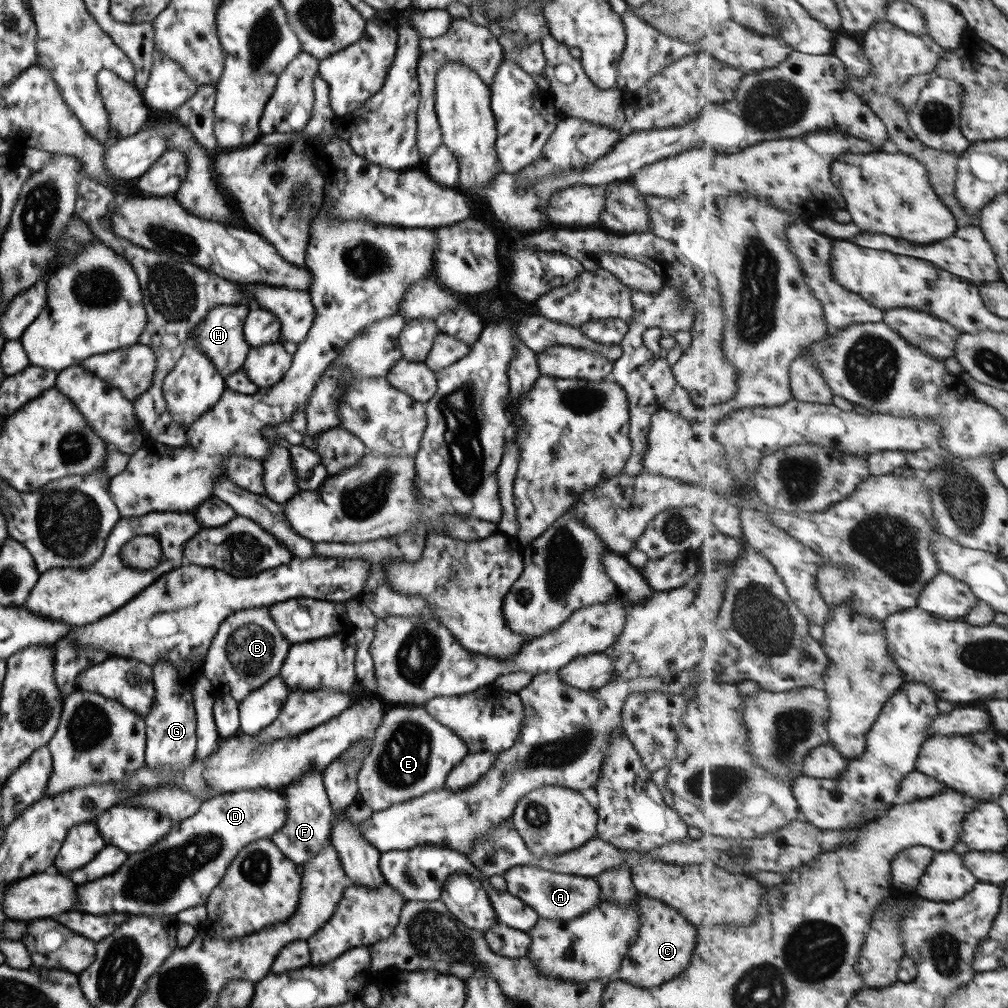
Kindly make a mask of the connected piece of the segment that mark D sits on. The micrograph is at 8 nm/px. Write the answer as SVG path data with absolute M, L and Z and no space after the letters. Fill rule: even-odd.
M283 788L268 790L240 790L226 794L218 794L204 800L198 812L190 818L172 825L172 830L148 850L129 855L126 862L106 878L86 882L78 886L78 900L72 910L82 910L84 913L94 915L110 915L123 913L127 916L164 916L178 915L182 910L194 906L205 906L212 890L218 886L230 862L236 858L238 852L251 842L259 839L270 839L274 833L284 826L286 821L286 796Z

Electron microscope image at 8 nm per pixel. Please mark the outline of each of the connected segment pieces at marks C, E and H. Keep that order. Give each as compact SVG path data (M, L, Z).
M638 897L637 900L642 925L636 943L628 949L617 978L640 988L652 988L679 977L686 970L696 948L696 926L660 900L647 897Z
M390 706L357 774L359 800L376 812L445 788L448 774L468 753L466 741L428 714L424 706Z
M240 303L214 306L212 310L208 310L208 314L202 320L198 320L198 324L190 332L189 338L194 339L198 347L210 357L210 361L214 363L214 367L224 379L243 368L247 354L250 352L250 344L243 333L244 321L250 309L250 306Z

